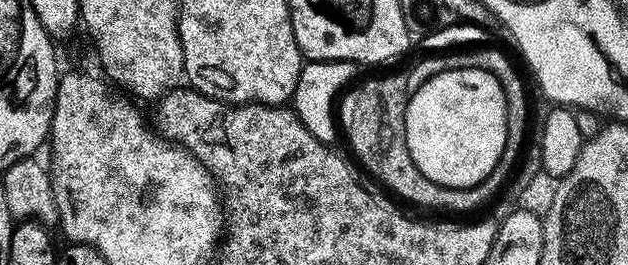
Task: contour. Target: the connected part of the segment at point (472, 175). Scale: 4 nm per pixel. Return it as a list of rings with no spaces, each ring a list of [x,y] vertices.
[[[448,69],[423,83],[405,112],[405,138],[415,167],[448,189],[470,189],[499,163],[509,124],[503,87],[486,69]]]

